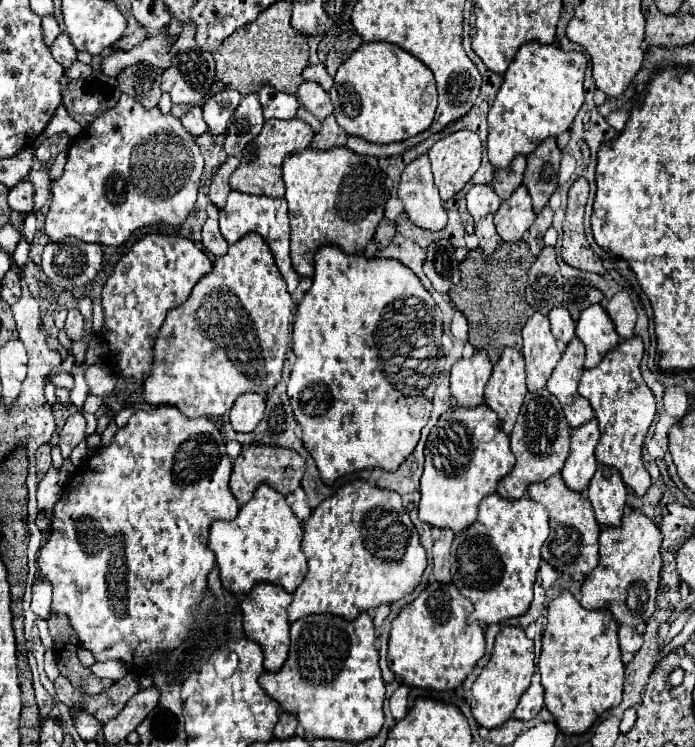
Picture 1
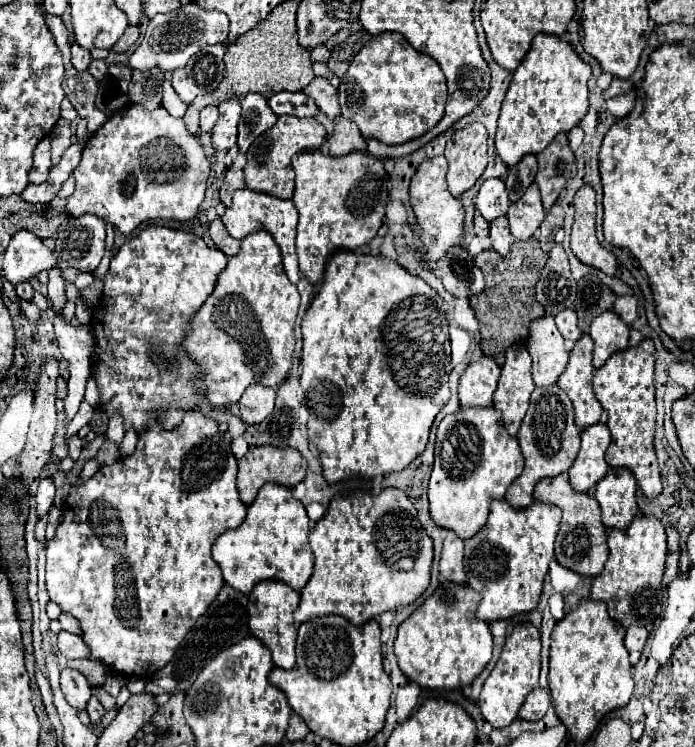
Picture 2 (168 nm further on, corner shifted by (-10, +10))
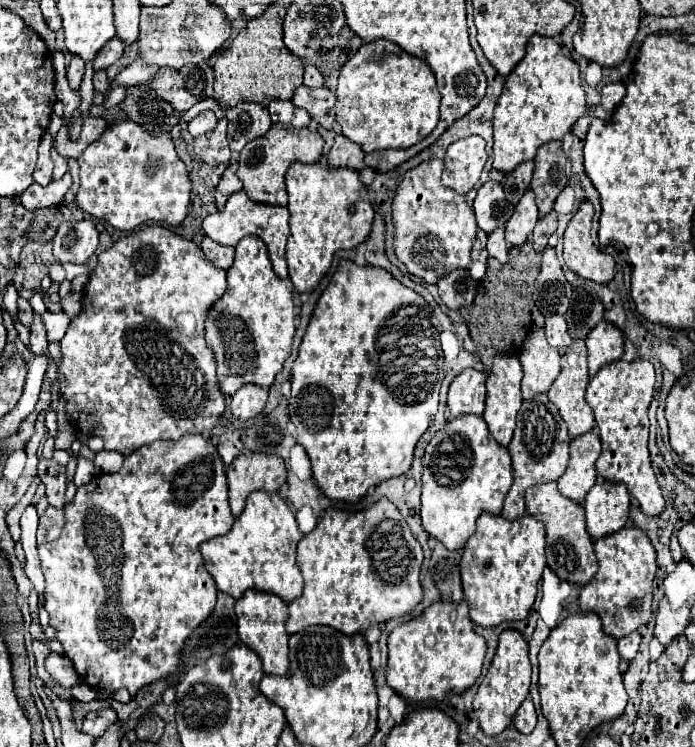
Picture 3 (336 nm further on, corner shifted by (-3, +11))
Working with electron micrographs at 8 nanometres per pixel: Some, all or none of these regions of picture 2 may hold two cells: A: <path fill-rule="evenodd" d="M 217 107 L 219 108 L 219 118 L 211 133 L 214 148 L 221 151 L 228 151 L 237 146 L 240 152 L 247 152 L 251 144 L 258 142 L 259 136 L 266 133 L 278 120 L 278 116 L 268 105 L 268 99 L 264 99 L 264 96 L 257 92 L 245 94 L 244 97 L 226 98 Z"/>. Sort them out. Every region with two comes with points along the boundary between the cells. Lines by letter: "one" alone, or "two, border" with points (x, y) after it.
A: two, border (241, 97), (241, 110), (236, 126), (237, 145)

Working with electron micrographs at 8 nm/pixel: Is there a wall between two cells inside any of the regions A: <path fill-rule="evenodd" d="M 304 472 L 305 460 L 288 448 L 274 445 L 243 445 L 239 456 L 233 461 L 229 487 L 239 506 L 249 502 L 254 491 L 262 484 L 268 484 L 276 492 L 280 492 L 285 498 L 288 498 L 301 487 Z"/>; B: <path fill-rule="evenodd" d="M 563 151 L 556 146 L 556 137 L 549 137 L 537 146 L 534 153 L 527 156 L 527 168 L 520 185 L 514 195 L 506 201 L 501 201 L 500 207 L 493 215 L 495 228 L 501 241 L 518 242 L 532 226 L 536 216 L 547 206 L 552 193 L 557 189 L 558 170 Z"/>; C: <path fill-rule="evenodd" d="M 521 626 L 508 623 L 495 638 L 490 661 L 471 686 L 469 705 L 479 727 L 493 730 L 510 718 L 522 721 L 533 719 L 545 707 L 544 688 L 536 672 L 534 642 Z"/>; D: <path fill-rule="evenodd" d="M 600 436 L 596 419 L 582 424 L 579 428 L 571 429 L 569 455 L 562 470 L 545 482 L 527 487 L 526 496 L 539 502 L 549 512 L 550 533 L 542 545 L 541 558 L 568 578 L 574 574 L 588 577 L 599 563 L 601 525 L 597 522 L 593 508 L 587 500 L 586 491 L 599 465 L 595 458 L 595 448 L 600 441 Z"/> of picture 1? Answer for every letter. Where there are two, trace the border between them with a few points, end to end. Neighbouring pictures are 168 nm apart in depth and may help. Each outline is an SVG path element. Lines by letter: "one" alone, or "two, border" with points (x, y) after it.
A: one
B: two, border (523, 185), (531, 199), (532, 208), (537, 214)
C: two, border (535, 671), (531, 675), (529, 686), (519, 698), (513, 711), (513, 716)
D: two, border (559, 473), (567, 487), (574, 491), (585, 493)

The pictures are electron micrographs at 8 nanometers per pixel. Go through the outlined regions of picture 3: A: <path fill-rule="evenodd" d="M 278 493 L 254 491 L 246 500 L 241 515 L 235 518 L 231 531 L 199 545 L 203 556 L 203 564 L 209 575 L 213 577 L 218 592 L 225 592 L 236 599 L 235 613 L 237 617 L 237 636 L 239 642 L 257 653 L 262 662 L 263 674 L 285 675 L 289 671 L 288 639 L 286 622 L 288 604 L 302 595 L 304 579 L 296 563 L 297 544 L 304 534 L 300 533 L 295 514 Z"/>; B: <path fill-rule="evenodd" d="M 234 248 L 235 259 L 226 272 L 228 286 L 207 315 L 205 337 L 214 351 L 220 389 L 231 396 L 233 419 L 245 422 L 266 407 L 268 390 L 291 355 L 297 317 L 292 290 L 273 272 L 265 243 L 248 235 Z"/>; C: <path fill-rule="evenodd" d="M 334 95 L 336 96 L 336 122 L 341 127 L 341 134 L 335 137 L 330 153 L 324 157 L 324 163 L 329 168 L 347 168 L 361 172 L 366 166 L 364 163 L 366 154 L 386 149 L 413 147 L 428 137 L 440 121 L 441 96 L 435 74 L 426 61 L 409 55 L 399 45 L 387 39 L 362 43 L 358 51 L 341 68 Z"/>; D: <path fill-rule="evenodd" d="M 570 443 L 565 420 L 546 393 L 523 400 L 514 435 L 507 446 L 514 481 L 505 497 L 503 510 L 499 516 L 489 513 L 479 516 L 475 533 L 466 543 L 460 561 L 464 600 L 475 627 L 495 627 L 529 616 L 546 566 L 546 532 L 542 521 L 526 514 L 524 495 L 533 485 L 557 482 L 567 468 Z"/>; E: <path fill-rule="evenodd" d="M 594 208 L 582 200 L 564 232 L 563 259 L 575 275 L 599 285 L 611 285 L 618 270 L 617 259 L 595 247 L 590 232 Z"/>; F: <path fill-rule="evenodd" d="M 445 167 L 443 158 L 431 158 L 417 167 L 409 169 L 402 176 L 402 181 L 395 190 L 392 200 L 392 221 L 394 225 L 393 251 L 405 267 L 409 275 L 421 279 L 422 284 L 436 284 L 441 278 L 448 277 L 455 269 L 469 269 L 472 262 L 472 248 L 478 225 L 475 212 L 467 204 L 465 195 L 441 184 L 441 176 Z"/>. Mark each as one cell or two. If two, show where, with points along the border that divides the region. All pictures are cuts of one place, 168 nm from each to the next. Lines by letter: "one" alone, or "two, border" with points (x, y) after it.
A: two, border (236, 599), (249, 588), (253, 588), (276, 594), (287, 604)
B: two, border (268, 389), (264, 386), (248, 383), (241, 386), (232, 396)
C: two, border (341, 134), (352, 140), (365, 154)
D: two, border (501, 514), (509, 520), (526, 514)
E: one
F: one

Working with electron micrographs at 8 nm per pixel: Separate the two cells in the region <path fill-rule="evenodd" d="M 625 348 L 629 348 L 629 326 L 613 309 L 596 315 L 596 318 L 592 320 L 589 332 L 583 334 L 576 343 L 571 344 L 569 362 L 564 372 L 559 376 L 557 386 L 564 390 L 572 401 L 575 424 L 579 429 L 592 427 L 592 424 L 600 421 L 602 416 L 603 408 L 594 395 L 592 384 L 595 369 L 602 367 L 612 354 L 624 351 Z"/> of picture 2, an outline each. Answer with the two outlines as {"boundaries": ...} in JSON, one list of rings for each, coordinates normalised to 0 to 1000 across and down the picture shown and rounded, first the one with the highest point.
{"boundaries":[[[[882,414],[858,422],[846,447],[855,458],[853,489],[856,494],[866,491],[881,474],[905,466],[905,436]]],[[[846,446],[822,461],[817,489],[801,509],[801,517],[823,537],[827,568],[833,574],[852,572],[852,568],[863,564],[868,552],[852,514],[856,498],[853,466],[855,458]]]]}

